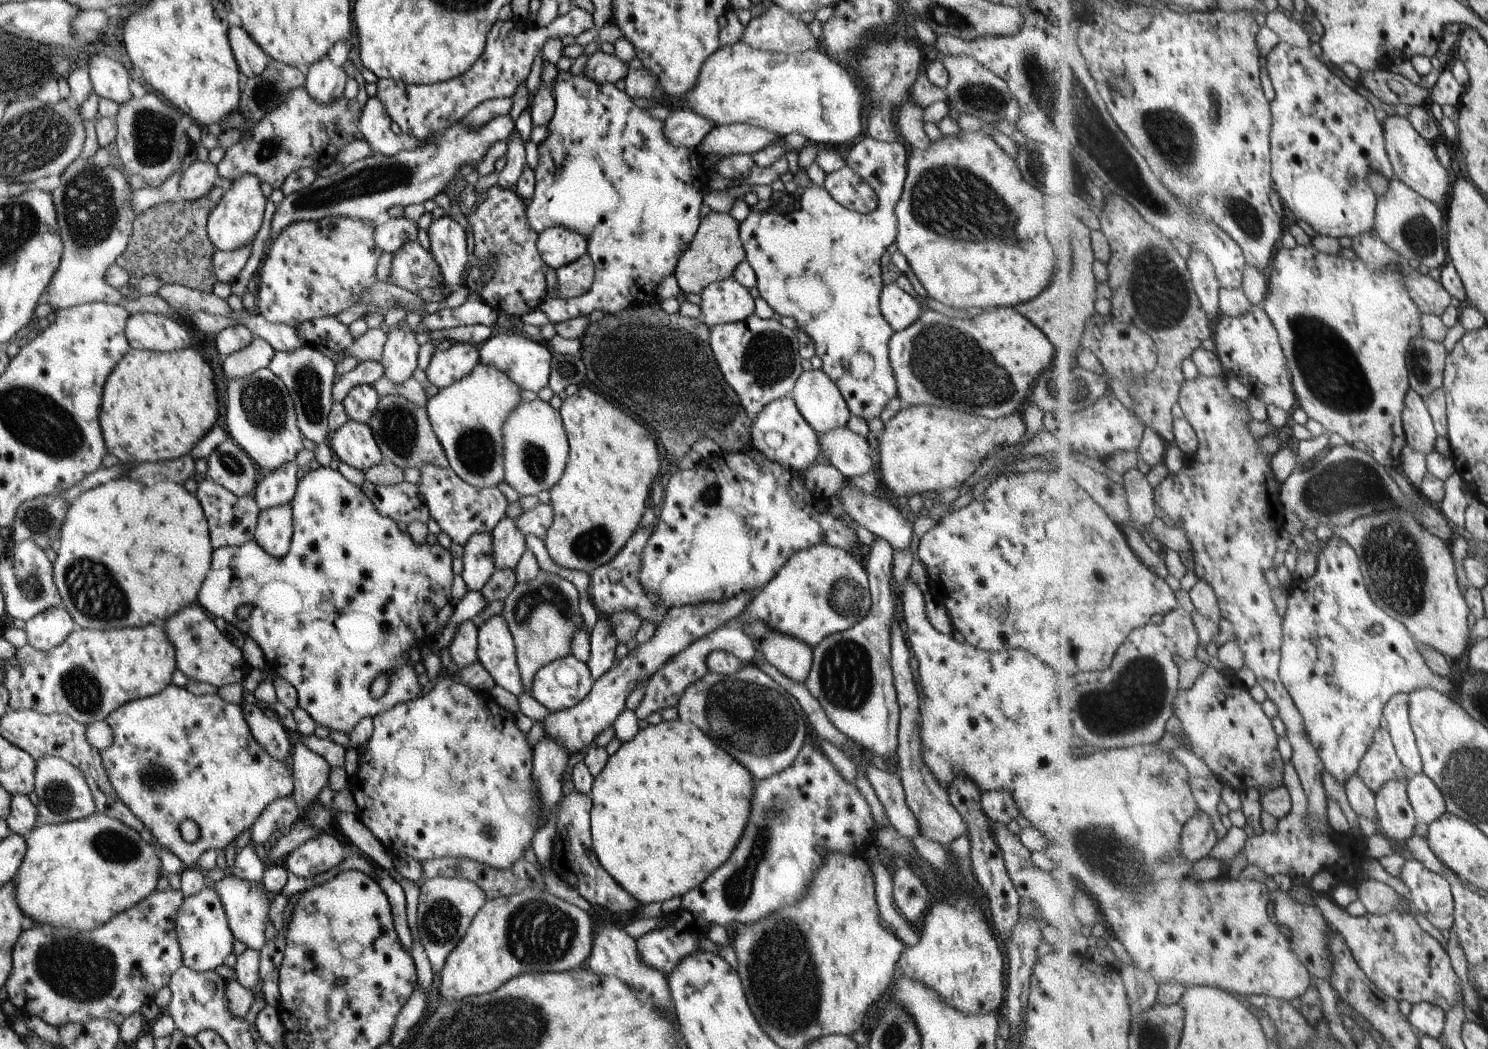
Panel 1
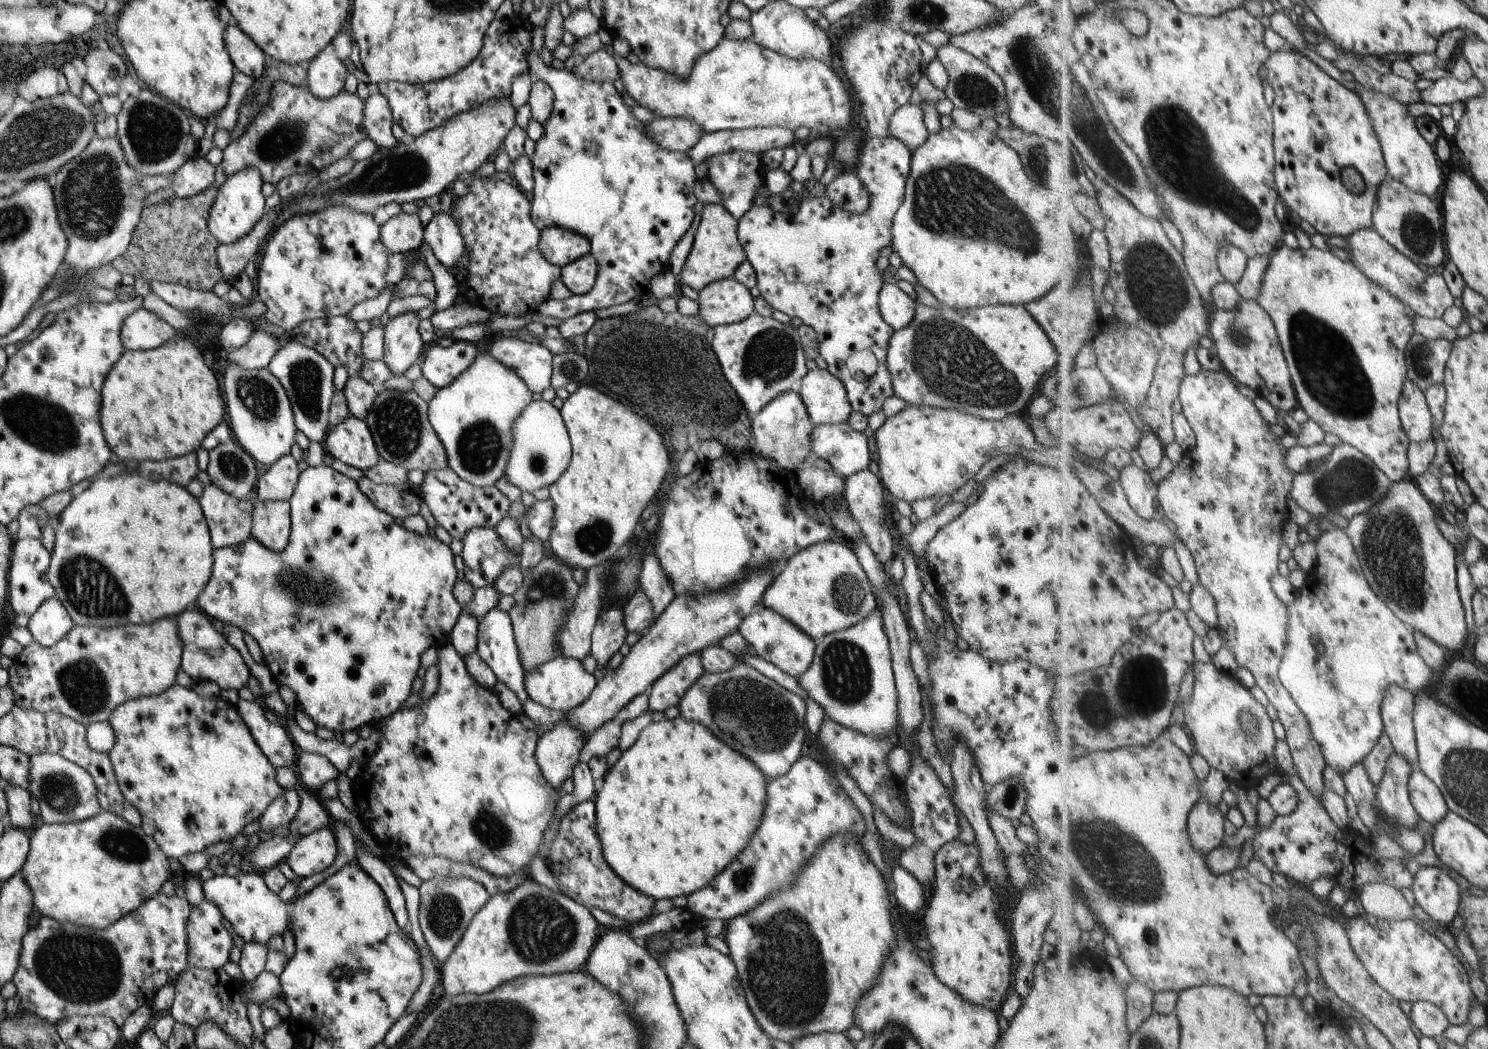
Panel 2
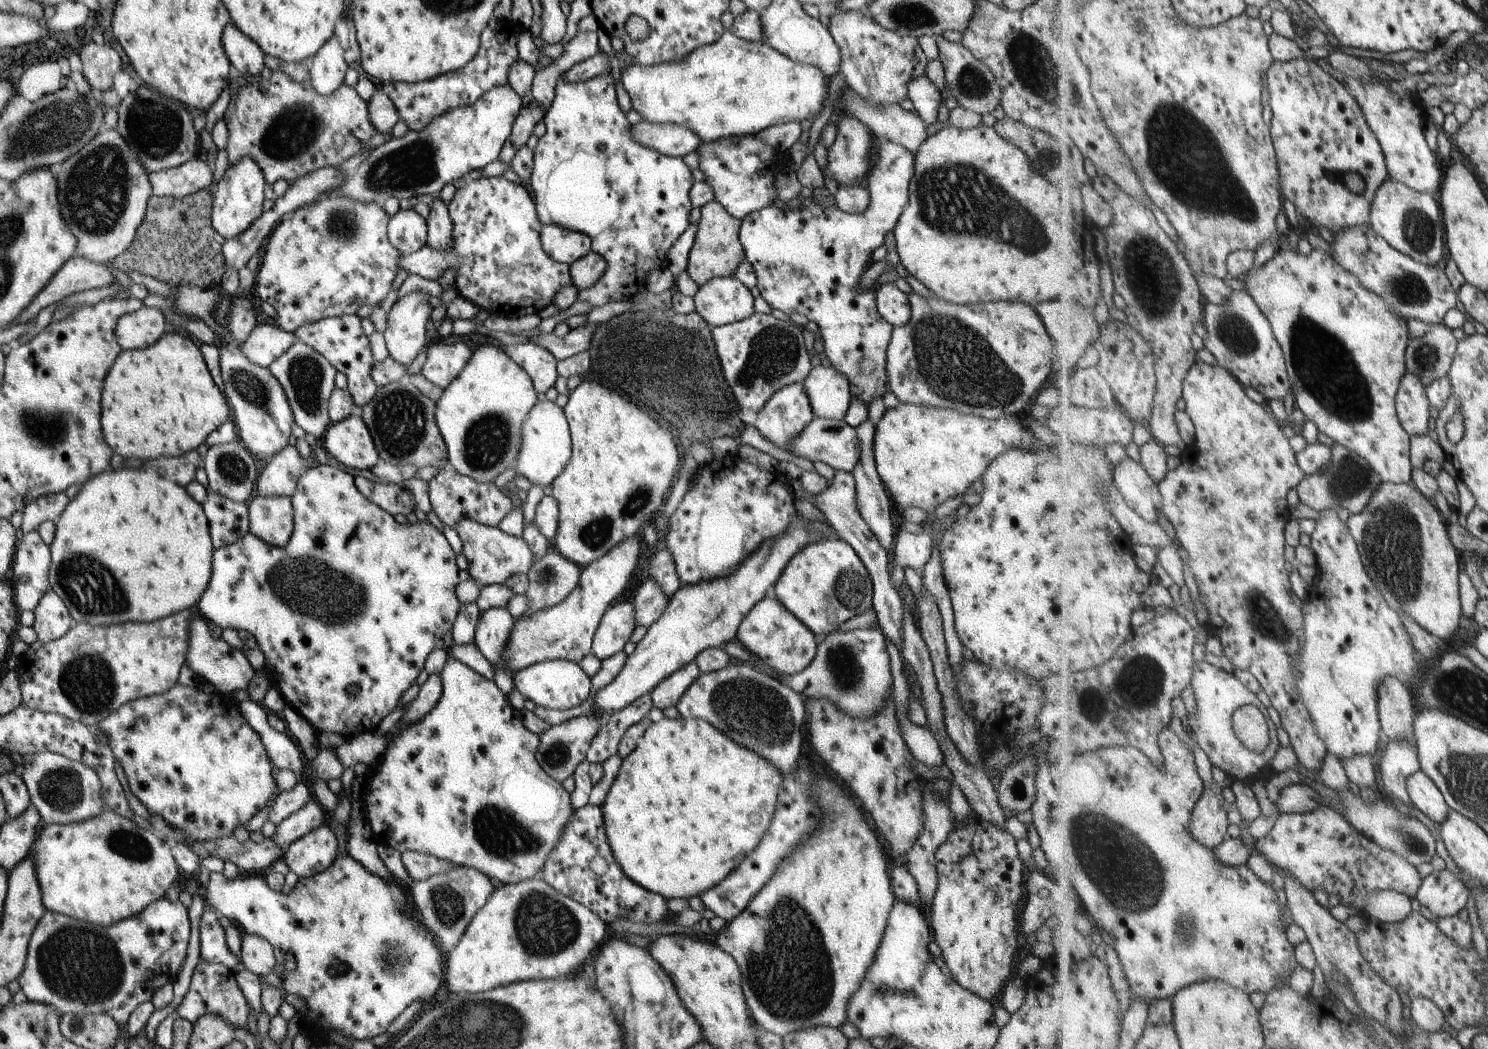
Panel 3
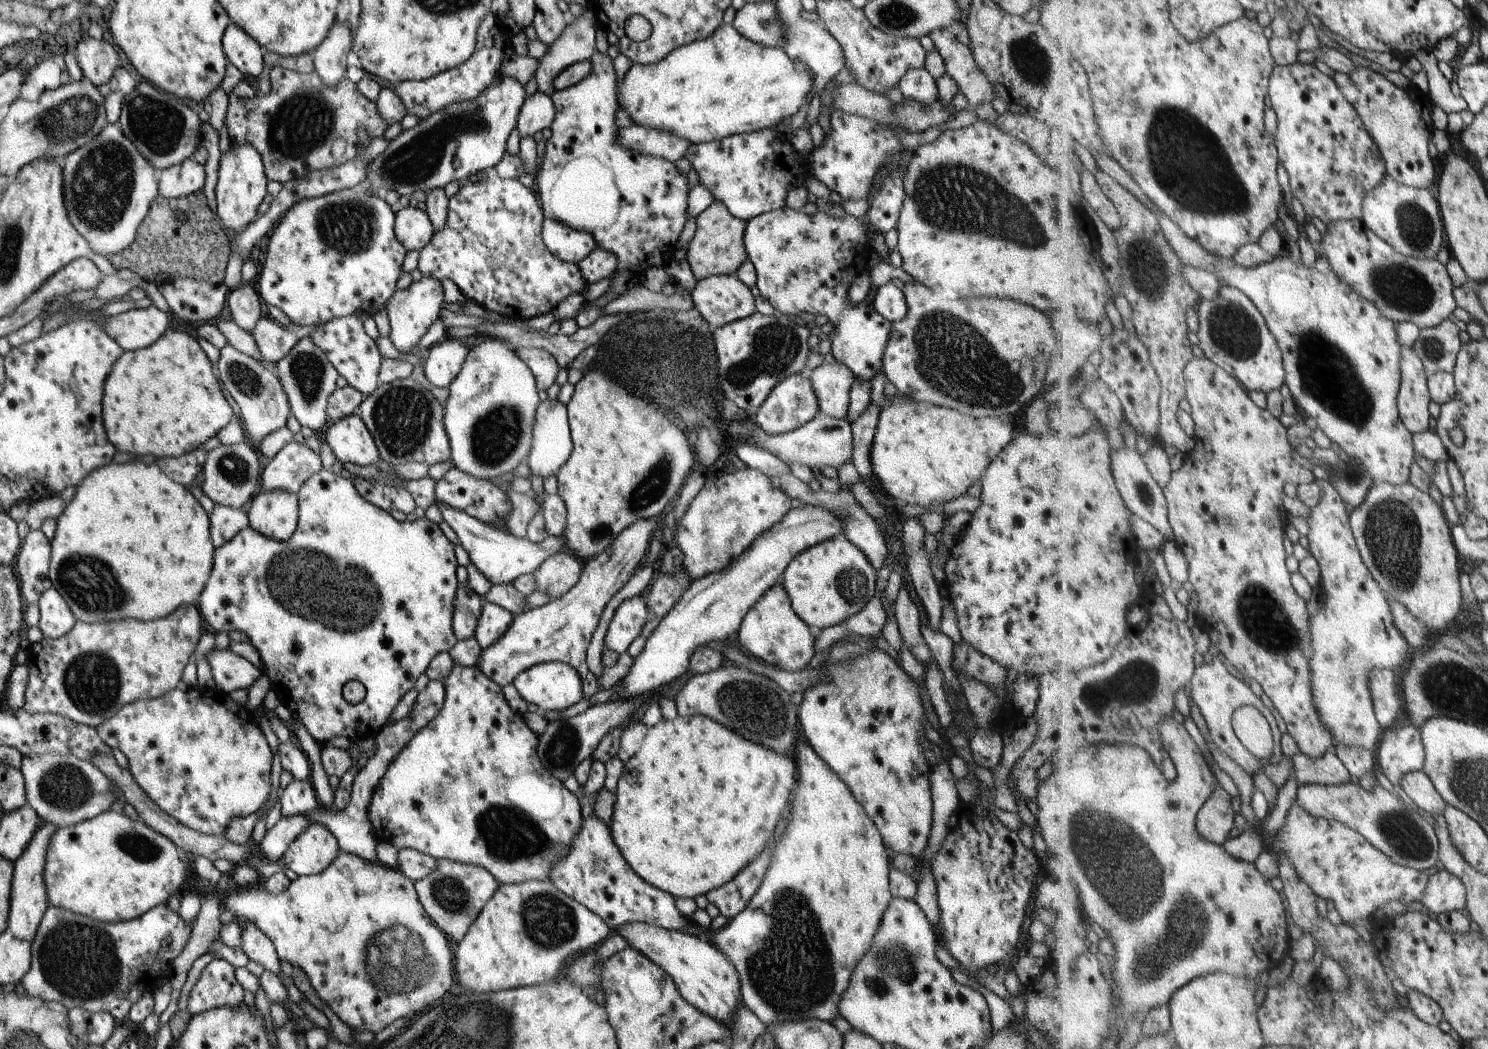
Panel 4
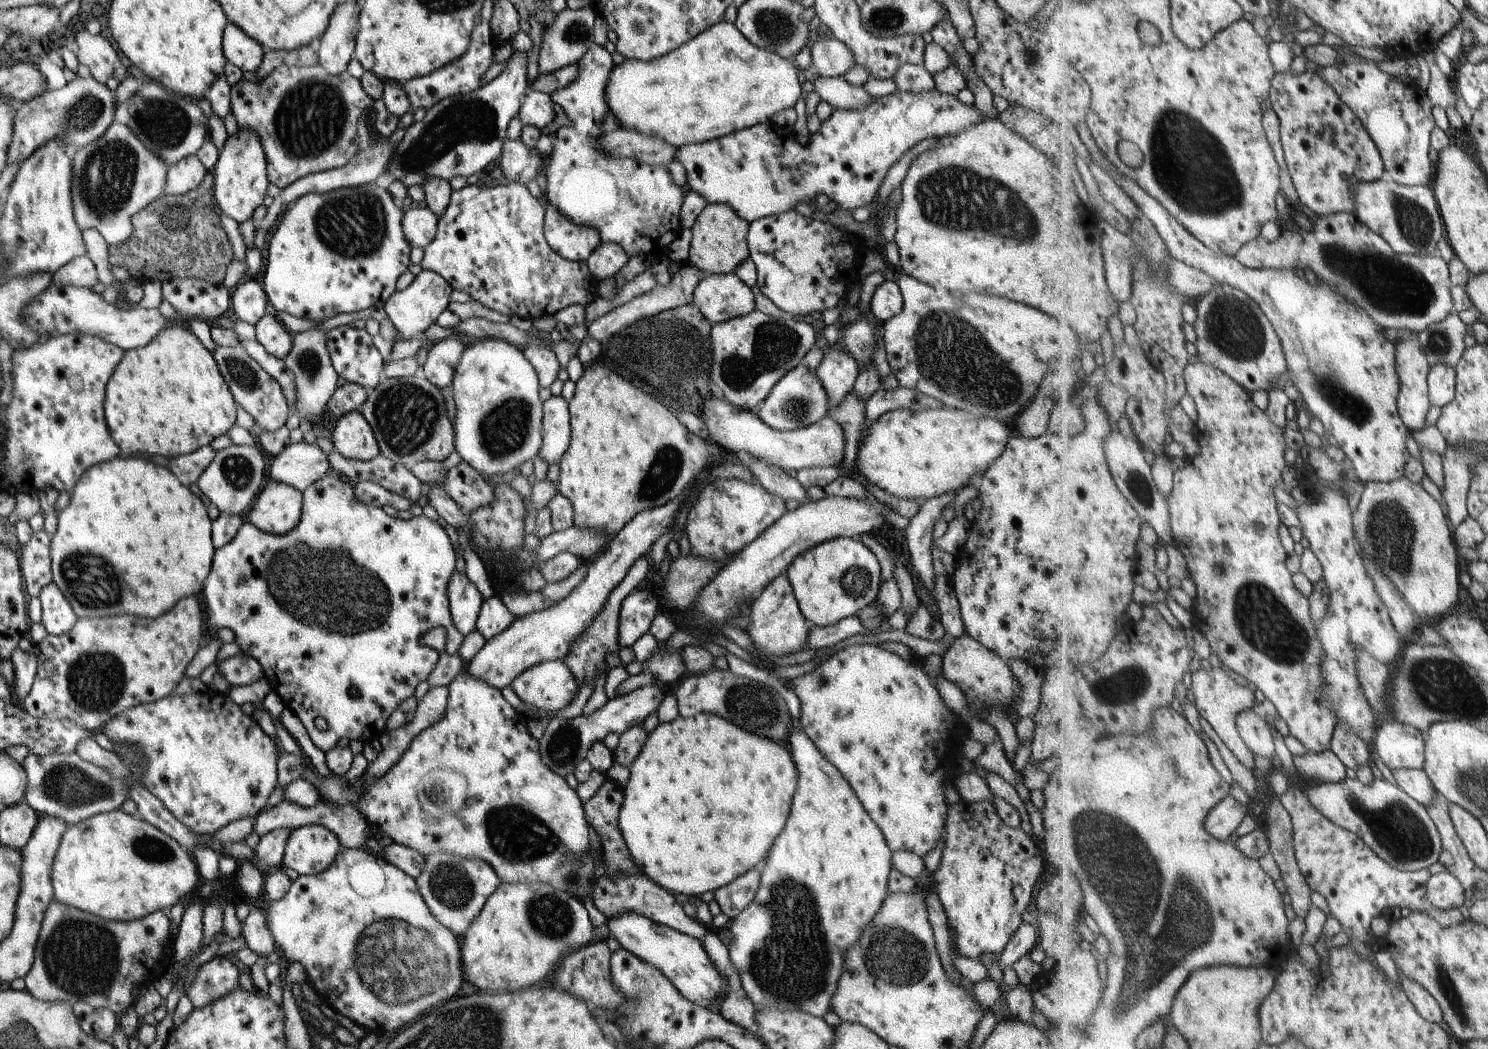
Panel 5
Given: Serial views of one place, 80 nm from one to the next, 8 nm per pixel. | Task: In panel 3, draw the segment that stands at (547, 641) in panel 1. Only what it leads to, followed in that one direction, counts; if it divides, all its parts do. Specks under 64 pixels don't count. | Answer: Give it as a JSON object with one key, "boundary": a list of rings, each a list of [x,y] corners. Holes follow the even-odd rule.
{"boundary":[[[550,550],[531,564],[525,574],[527,586],[523,596],[527,598],[527,610],[522,616],[531,616],[543,608],[551,608],[563,602],[569,592],[577,587],[580,568]]]}

